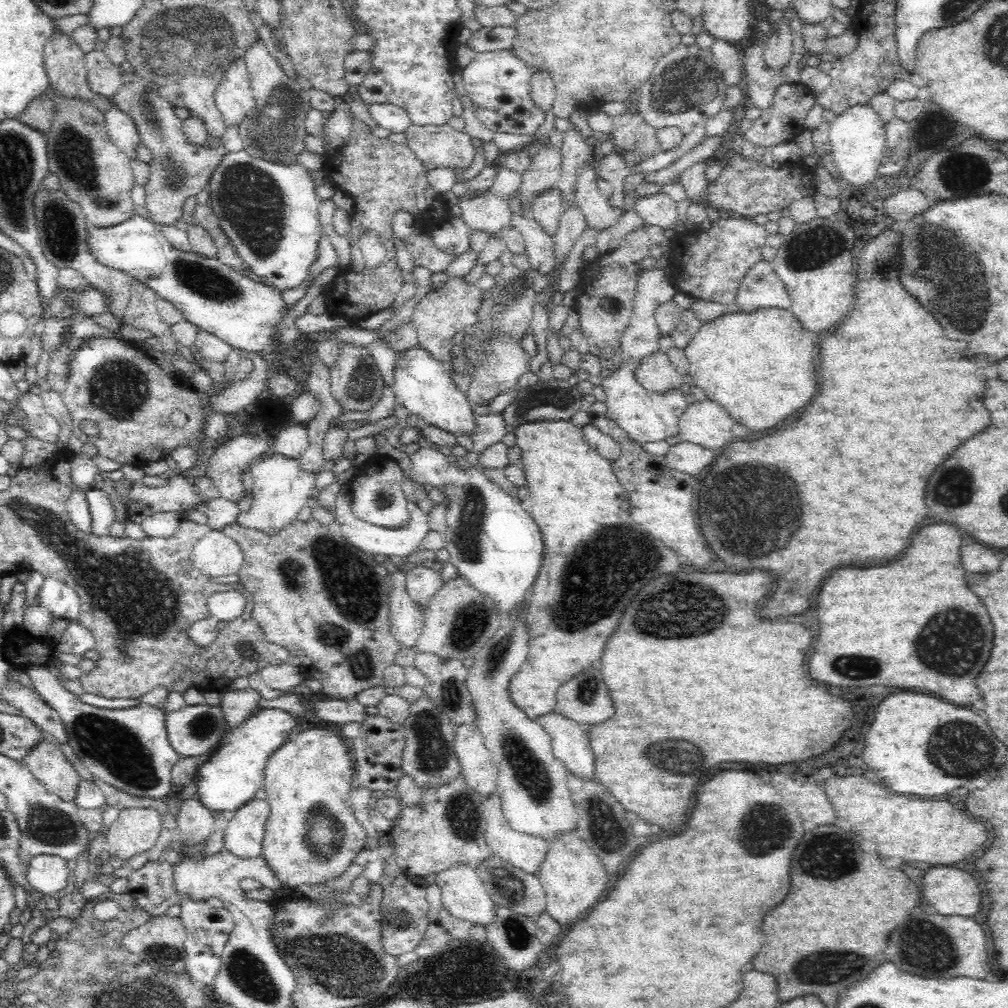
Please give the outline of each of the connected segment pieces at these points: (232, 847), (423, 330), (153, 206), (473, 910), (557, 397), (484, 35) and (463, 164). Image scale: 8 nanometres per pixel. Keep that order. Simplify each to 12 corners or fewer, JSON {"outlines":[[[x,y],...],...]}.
{"outlines":[[[252,799],[223,830],[222,850],[261,856],[266,800]],[[463,278],[429,293],[412,315],[422,350],[450,360],[482,292]],[[122,75],[113,99],[154,154],[145,206],[174,224],[227,151],[186,144],[153,84]],[[452,866],[436,876],[444,910],[490,928],[497,906],[477,872]],[[556,381],[517,387],[501,415],[510,428],[571,422],[576,386]],[[511,26],[471,31],[466,43],[477,53],[510,51]],[[448,123],[410,125],[405,146],[427,170],[466,169],[472,136]]]}

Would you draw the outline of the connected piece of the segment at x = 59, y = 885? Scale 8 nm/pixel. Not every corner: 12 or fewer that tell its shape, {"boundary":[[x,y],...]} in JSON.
{"boundary":[[58,854],[30,856],[29,888],[57,897],[70,869]]}

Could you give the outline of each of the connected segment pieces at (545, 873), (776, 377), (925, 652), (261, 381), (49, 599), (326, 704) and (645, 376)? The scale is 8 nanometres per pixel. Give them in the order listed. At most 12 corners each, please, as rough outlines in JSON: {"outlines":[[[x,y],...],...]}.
{"outlines":[[[578,838],[551,845],[537,876],[545,912],[570,928],[611,889]],[[792,311],[728,312],[685,350],[707,400],[766,432],[816,394]],[[954,526],[820,590],[810,674],[982,698]],[[250,349],[255,364],[244,380],[226,388],[213,404],[237,414],[267,395],[268,351]],[[44,579],[42,603],[56,615],[78,619],[80,597],[65,582]],[[316,695],[312,709],[330,724],[366,724],[357,700]],[[660,351],[636,378],[658,394],[686,390],[682,375]]]}

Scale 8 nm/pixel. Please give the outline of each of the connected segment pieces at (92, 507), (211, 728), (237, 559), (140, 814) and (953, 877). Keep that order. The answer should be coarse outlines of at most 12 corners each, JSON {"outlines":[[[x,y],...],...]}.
{"outlines":[[[85,490],[90,530],[96,538],[109,534],[115,520],[108,495]],[[219,707],[165,715],[179,758],[206,758],[225,732]],[[211,531],[191,560],[206,576],[237,574],[244,556],[237,542]],[[154,808],[122,810],[101,846],[122,860],[150,850]],[[934,868],[924,898],[944,916],[976,916],[982,892],[956,868]]]}

